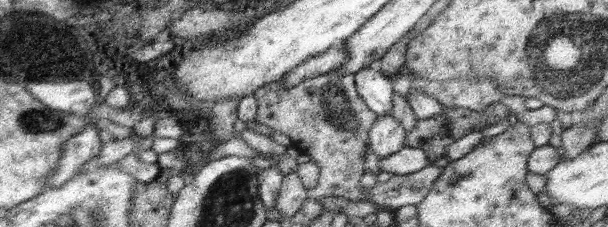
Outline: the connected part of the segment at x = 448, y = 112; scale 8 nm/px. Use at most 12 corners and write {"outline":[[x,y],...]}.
{"outline":[[493,103],[480,113],[445,108],[418,120],[406,147],[427,153],[430,163],[465,135],[506,119],[509,109]]}

